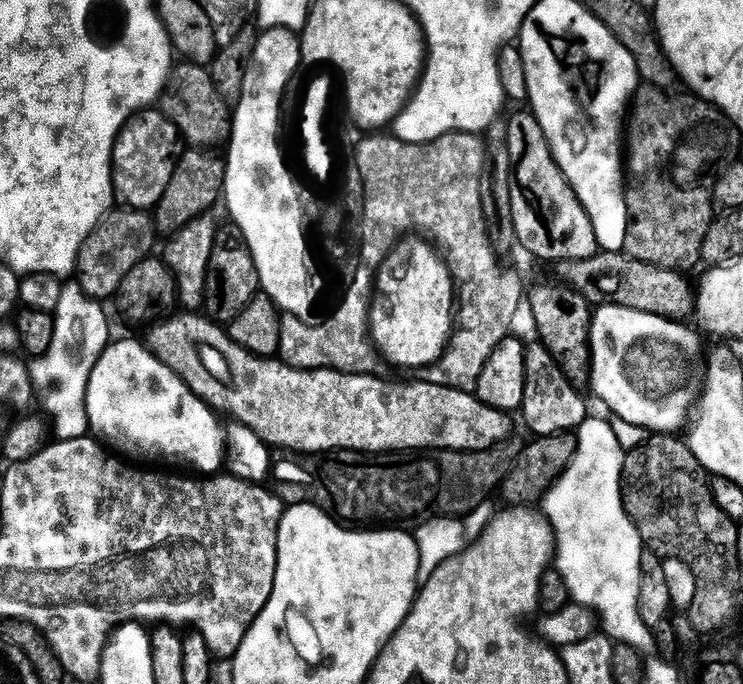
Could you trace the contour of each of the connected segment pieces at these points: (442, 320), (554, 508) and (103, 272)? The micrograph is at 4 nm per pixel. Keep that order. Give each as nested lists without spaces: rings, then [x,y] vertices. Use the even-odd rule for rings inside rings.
[[[419,242],[410,252],[409,264],[406,268],[406,279],[400,278],[394,283],[390,274],[379,273],[378,290],[384,300],[373,303],[368,315],[370,336],[377,351],[392,364],[402,368],[420,368],[430,364],[445,353],[446,331],[453,325],[456,306],[456,284],[453,284],[453,273],[435,249],[426,242]]]
[[[589,418],[580,425],[578,439],[576,441],[576,453],[568,469],[560,475],[560,479],[548,489],[543,501],[542,512],[560,512],[560,504],[564,508],[572,508],[572,520],[564,520],[564,528],[555,533],[556,546],[564,544],[568,552],[568,568],[558,574],[559,579],[568,587],[570,596],[580,596],[582,600],[592,600],[592,609],[596,607],[596,588],[600,588],[599,608],[608,608],[608,612],[616,612],[616,604],[624,604],[624,612],[639,612],[640,584],[645,579],[644,556],[646,549],[634,522],[626,514],[624,509],[624,493],[622,481],[624,479],[624,458],[626,448],[620,445],[616,432],[604,420]],[[592,524],[596,524],[596,556],[592,556]]]
[[[117,211],[101,220],[100,225],[80,247],[80,256],[76,260],[75,275],[81,290],[95,301],[104,302],[107,296],[112,298],[119,293],[126,274],[130,274],[134,266],[144,264],[151,257],[148,255],[156,244],[156,236],[158,237],[158,229],[149,213],[147,216],[144,212],[120,211],[124,212]]]

